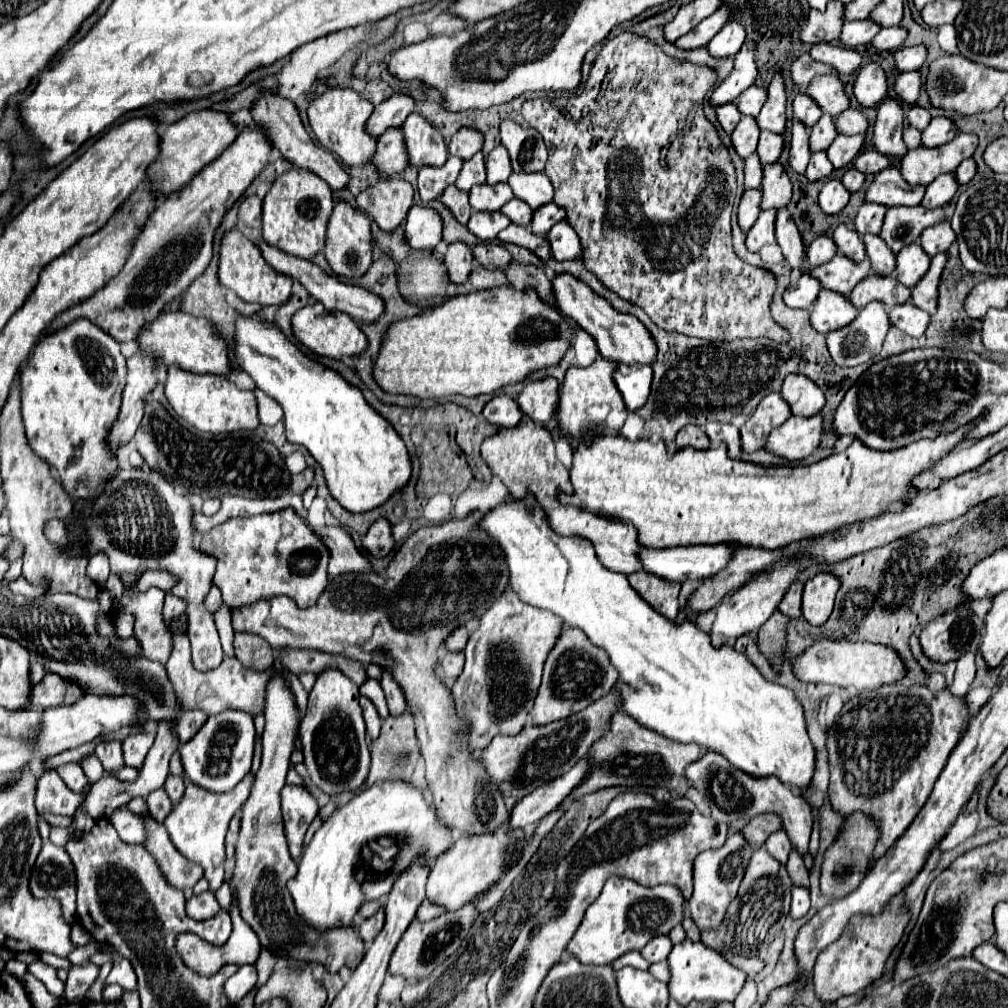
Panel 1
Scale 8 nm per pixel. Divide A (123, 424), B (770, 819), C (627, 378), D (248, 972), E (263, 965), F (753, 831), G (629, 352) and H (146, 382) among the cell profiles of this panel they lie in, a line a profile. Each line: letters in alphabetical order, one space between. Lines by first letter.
A H
B F
C
D
E
G

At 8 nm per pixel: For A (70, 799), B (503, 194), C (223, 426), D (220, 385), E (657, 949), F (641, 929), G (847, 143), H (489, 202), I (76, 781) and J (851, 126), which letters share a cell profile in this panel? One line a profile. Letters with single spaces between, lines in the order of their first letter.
A
B H
C D
E
F
G
I
J

